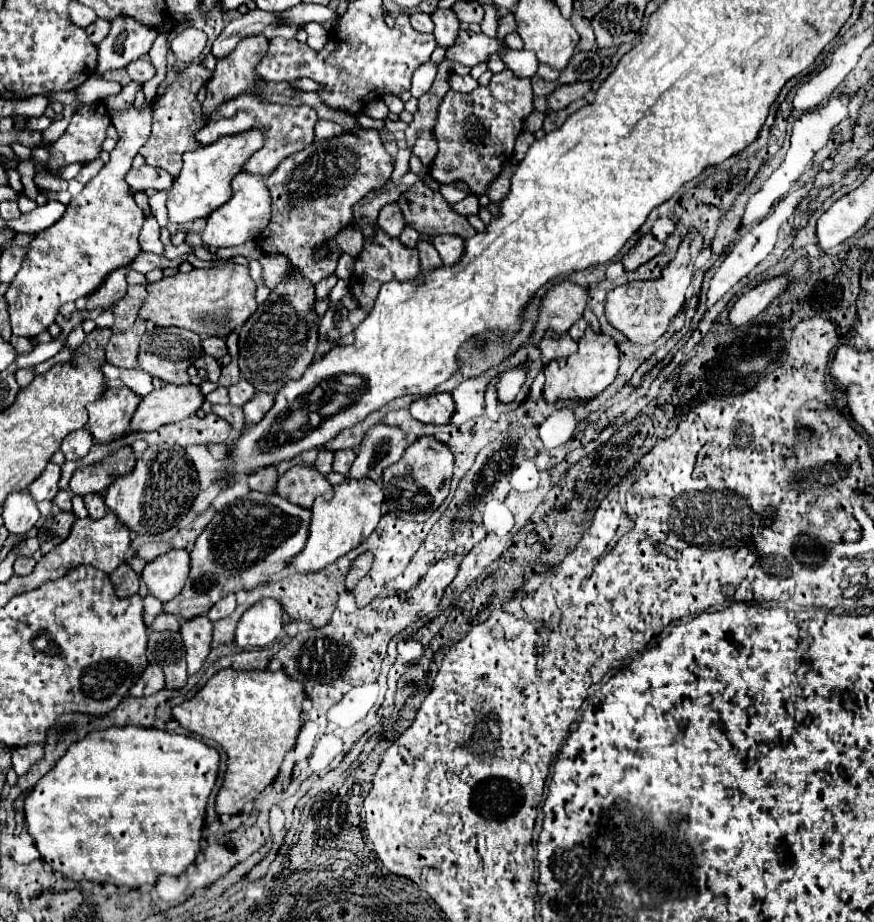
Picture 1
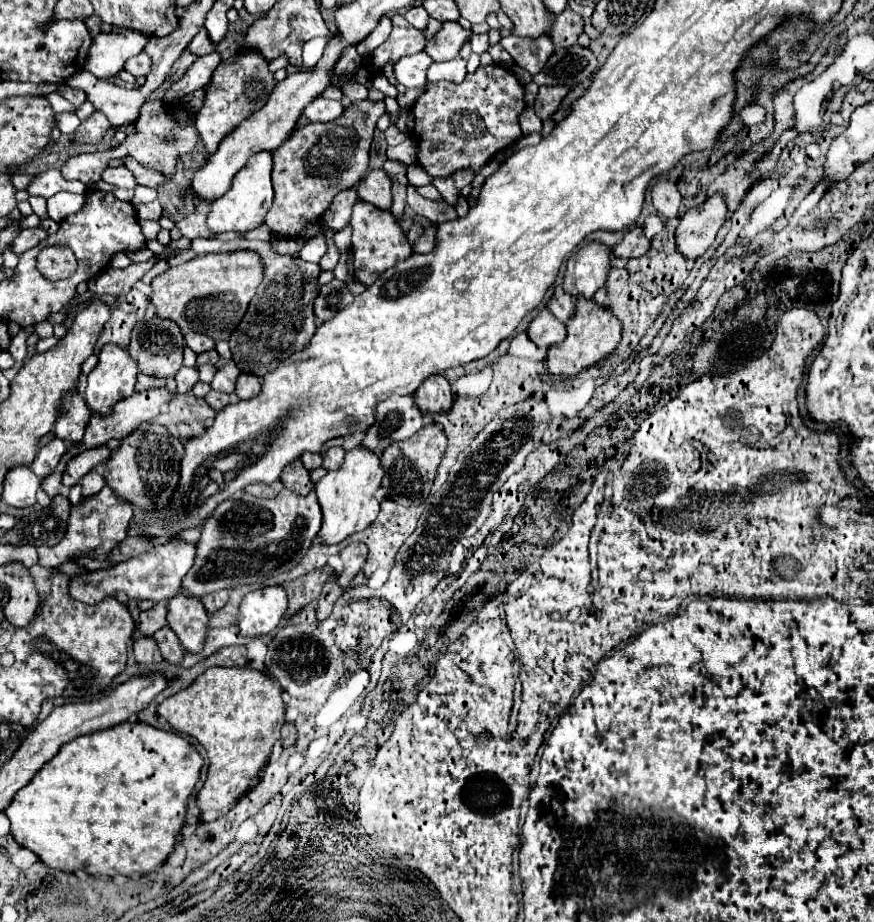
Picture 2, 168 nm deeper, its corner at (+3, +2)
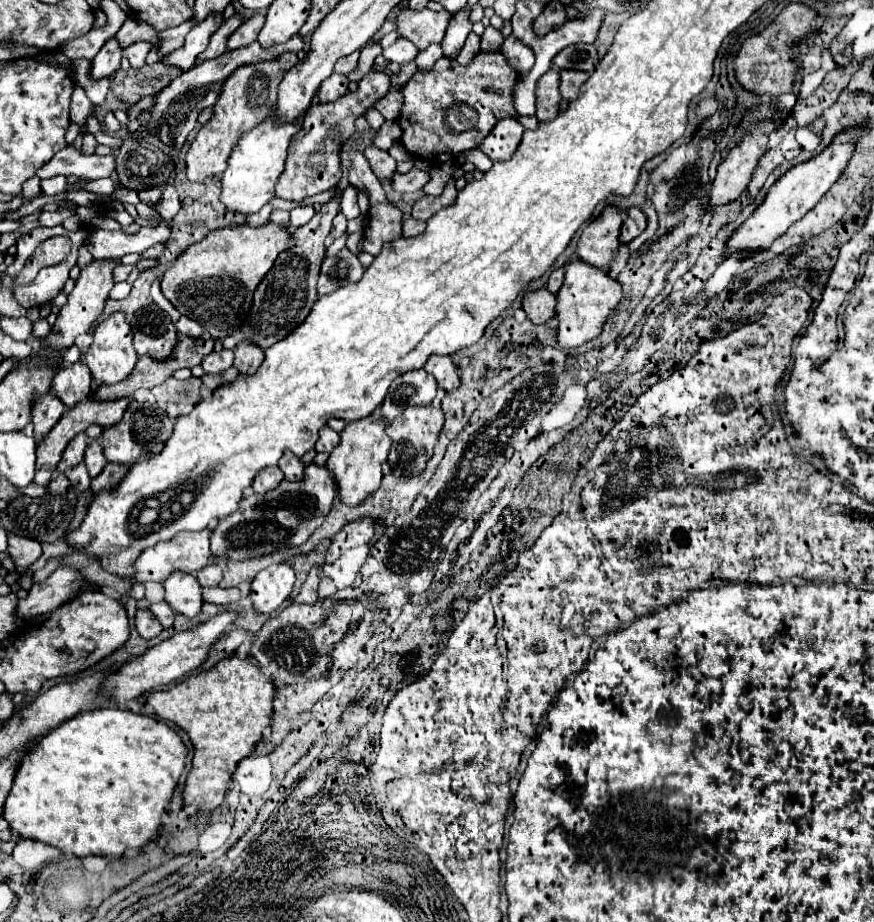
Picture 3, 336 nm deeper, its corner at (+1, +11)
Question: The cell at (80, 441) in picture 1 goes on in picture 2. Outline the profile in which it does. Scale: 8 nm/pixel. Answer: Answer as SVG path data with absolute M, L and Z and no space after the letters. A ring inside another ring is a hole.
M80 393L68 395L68 403L62 403L62 407L64 407L64 415L56 421L54 433L58 439L76 445L84 437L84 427L88 423L88 417L92 417L92 411L86 407Z

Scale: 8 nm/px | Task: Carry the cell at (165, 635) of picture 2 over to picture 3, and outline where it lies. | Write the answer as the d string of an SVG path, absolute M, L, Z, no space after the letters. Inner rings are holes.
M156 602L156 604L150 606L150 610L156 614L156 618L160 620L160 624L164 628L172 626L172 622L174 622L174 610L166 602Z

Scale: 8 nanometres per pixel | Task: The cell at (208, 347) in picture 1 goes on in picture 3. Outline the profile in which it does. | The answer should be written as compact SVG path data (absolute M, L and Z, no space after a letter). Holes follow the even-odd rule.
M180 316L180 320L176 322L176 328L182 336L200 336L202 334L202 326L198 326L198 322L186 318L186 316Z

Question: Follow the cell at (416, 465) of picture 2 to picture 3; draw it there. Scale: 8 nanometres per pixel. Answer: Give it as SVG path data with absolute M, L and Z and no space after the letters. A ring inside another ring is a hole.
M434 404L408 406L398 418L394 418L394 422L390 422L386 428L386 434L392 438L392 448L388 456L388 464L392 466L392 470L404 476L418 476L424 470L426 460L432 456L432 448L438 440L442 426L444 412Z

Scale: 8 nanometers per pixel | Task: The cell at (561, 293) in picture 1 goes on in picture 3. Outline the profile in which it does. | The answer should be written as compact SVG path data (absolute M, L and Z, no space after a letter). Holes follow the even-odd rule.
M608 204L602 210L602 214L584 228L578 240L576 256L592 266L608 268L614 250L620 246L618 234L622 222L624 222L624 212L618 206Z

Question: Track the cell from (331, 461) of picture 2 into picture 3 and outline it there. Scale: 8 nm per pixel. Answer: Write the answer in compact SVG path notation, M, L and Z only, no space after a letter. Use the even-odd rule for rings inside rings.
M324 426L318 434L320 434L320 438L318 438L318 442L316 442L316 452L326 452L326 454L330 454L330 452L338 446L338 442L340 442L338 432L334 432L330 426Z

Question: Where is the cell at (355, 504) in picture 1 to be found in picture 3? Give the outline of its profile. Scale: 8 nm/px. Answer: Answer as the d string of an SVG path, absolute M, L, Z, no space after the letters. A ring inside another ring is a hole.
M376 410L372 416L368 414L366 418L358 422L348 422L346 428L340 432L340 444L332 450L326 468L334 474L338 490L340 490L340 500L354 508L358 506L364 498L368 498L382 480L382 462L388 458L390 450L390 438L386 434L386 418L380 416L380 410Z

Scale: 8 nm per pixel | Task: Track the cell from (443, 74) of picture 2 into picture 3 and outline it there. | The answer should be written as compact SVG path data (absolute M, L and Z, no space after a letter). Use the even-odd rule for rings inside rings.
M466 4L462 10L458 10L458 14L454 14L450 18L450 26L446 30L446 38L442 40L442 50L446 58L456 58L466 36L472 30L472 22L470 22L470 6Z

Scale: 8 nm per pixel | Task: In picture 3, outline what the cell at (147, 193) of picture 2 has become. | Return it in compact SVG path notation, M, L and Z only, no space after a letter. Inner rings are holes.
M160 188L140 190L140 192L138 192L138 196L140 196L140 200L142 200L144 204L148 204L150 208L156 208L156 206L158 206L158 202L160 202L160 198L162 198L162 190L160 190Z

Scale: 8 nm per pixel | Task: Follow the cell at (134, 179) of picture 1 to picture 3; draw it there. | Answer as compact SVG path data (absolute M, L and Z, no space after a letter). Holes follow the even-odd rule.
M74 146L62 148L46 166L42 166L36 176L38 178L52 178L56 174L62 176L76 176L86 180L108 178L114 172L114 156L96 156L96 154L82 154Z

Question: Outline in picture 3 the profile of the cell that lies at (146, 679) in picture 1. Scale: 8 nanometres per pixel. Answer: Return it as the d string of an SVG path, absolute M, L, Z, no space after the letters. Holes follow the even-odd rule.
M138 608L134 624L136 624L138 634L146 640L150 640L162 632L162 624L158 622L158 618L154 618L154 614L148 608Z

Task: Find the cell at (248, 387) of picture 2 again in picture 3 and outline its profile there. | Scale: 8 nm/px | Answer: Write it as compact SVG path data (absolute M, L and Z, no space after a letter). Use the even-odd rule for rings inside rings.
M240 342L234 348L234 366L240 374L254 374L264 360L264 350L254 342Z

